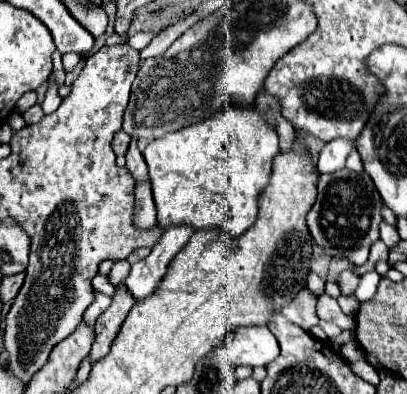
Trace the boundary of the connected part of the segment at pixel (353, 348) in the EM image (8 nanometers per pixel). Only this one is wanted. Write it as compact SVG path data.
M352 339L343 344L341 346L340 352L343 358L349 363L353 363L353 361L357 361L357 359L365 357L366 355L365 351L361 349L361 346L356 339Z

